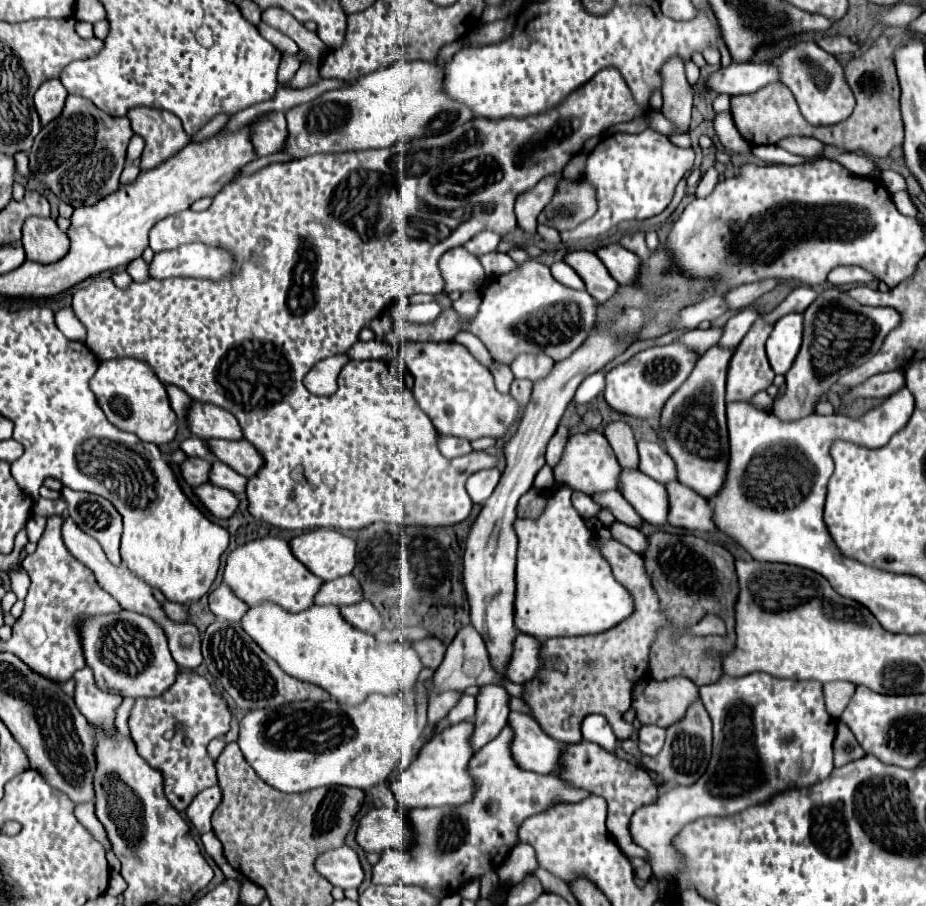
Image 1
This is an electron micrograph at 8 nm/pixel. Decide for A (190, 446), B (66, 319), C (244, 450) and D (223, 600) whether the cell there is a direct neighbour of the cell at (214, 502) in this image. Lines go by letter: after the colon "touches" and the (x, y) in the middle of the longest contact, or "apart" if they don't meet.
A: apart
B: apart
C: apart
D: apart

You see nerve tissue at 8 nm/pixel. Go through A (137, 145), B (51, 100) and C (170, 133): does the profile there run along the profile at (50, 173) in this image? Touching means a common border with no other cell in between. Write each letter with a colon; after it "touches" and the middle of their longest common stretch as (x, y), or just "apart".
A: touches (127, 147)
B: touches (54, 118)
C: touches (130, 124)

